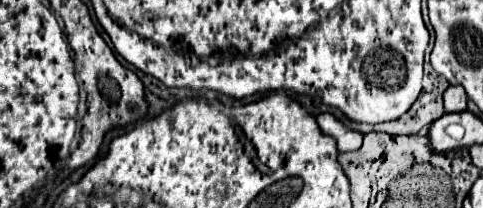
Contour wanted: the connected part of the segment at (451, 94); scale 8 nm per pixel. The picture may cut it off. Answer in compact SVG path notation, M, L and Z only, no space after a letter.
M459 85L449 87L443 97L445 97L445 111L447 113L465 111L465 107L467 107L467 95L465 95L463 87L459 87Z

